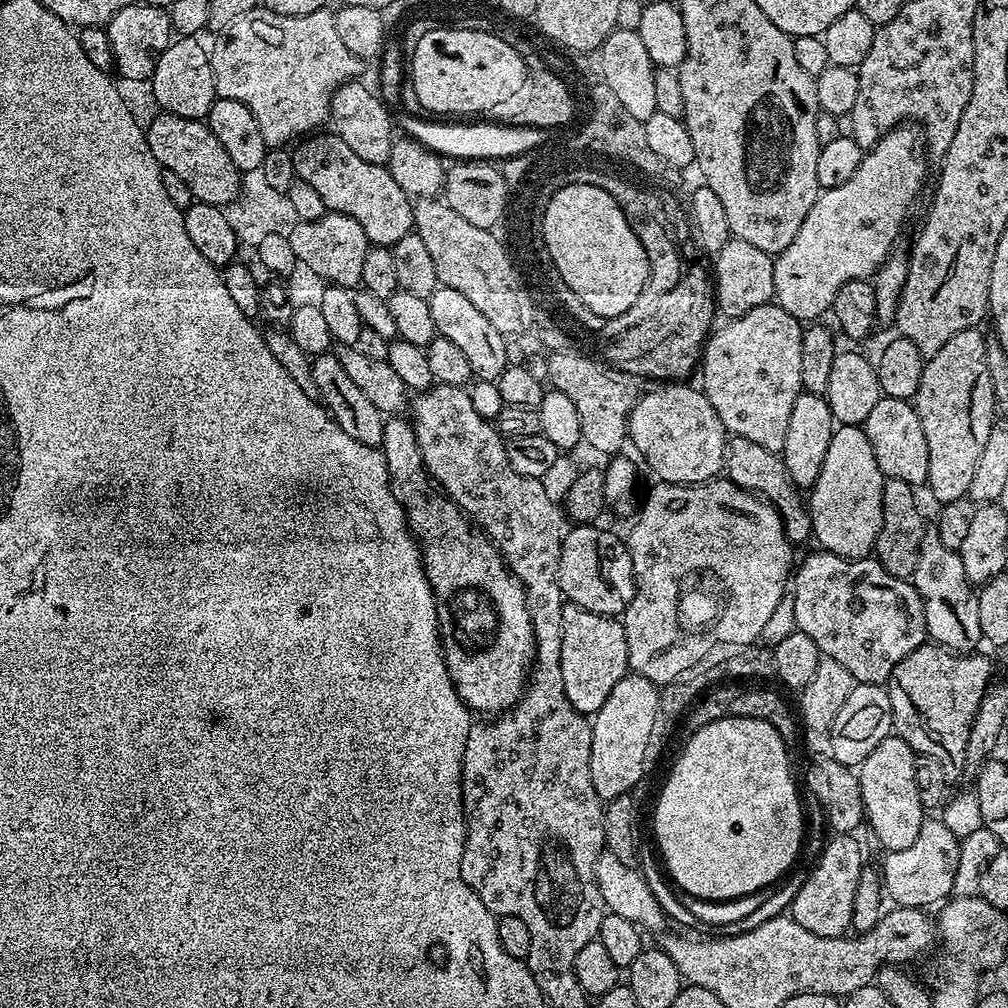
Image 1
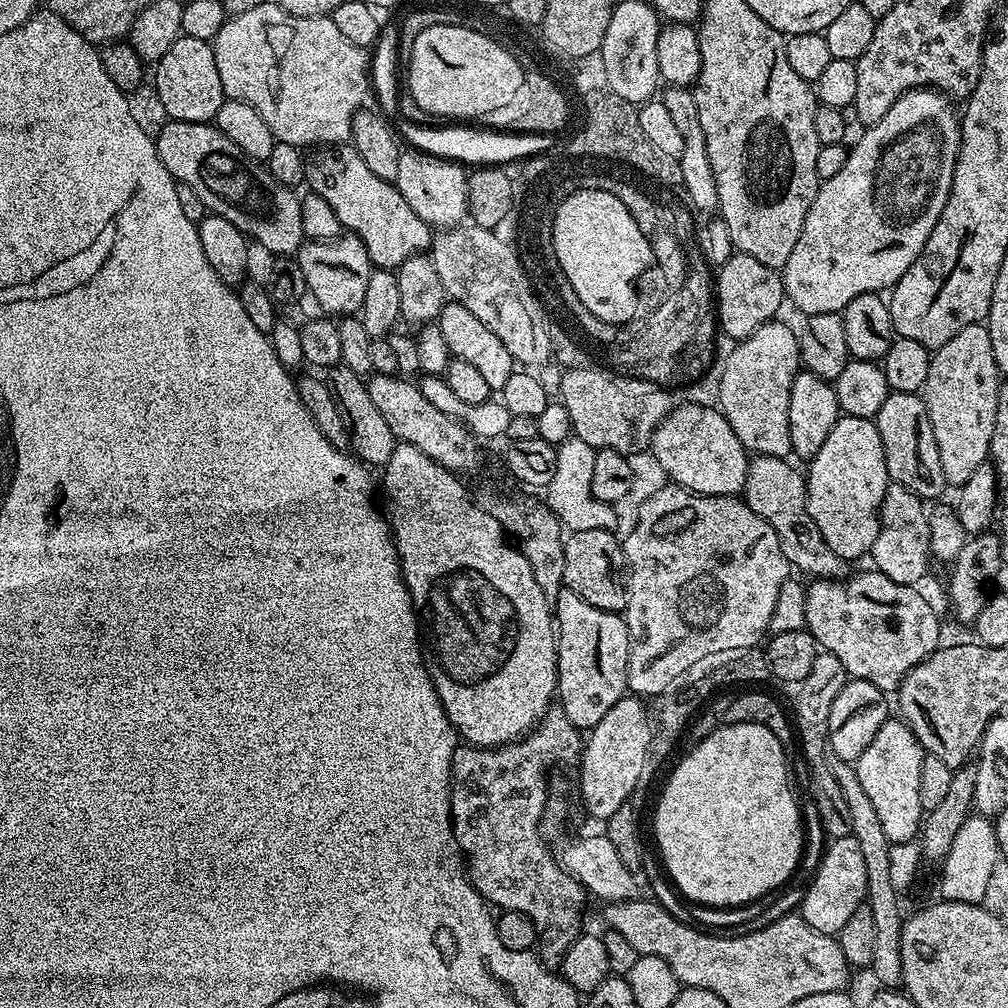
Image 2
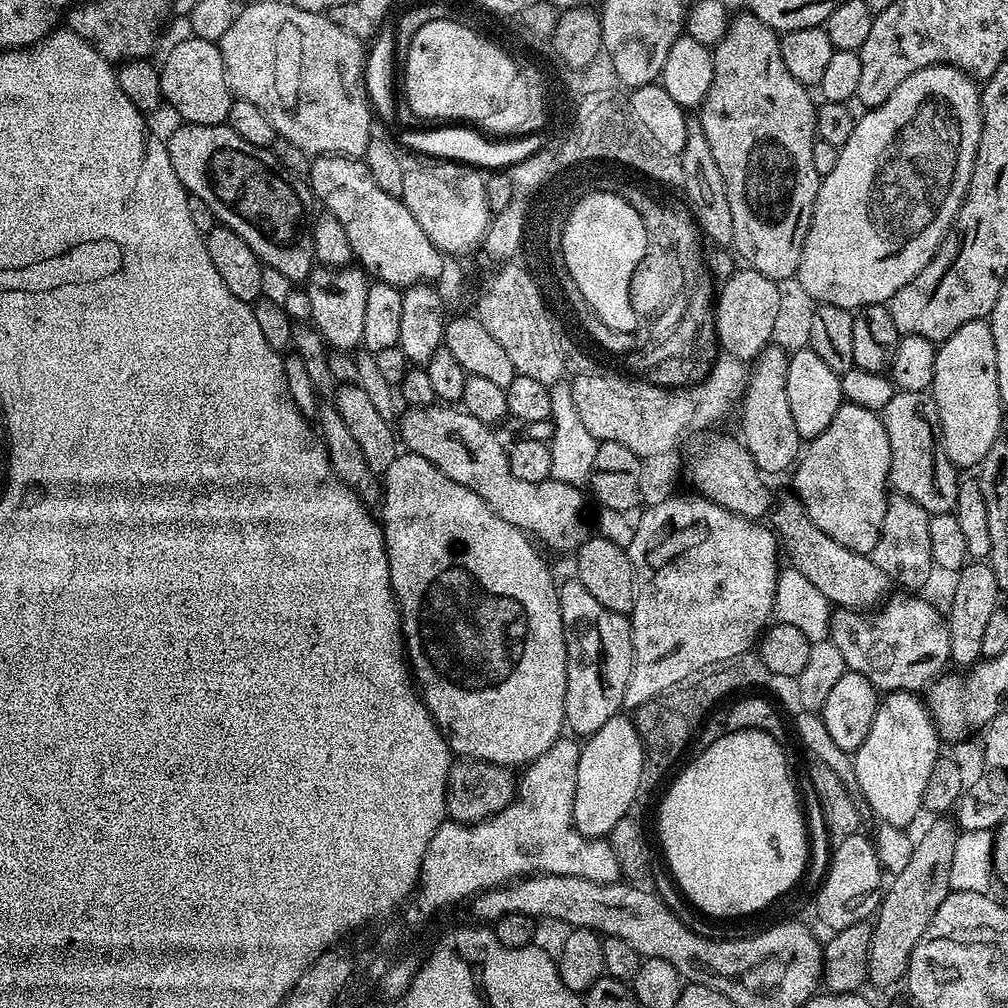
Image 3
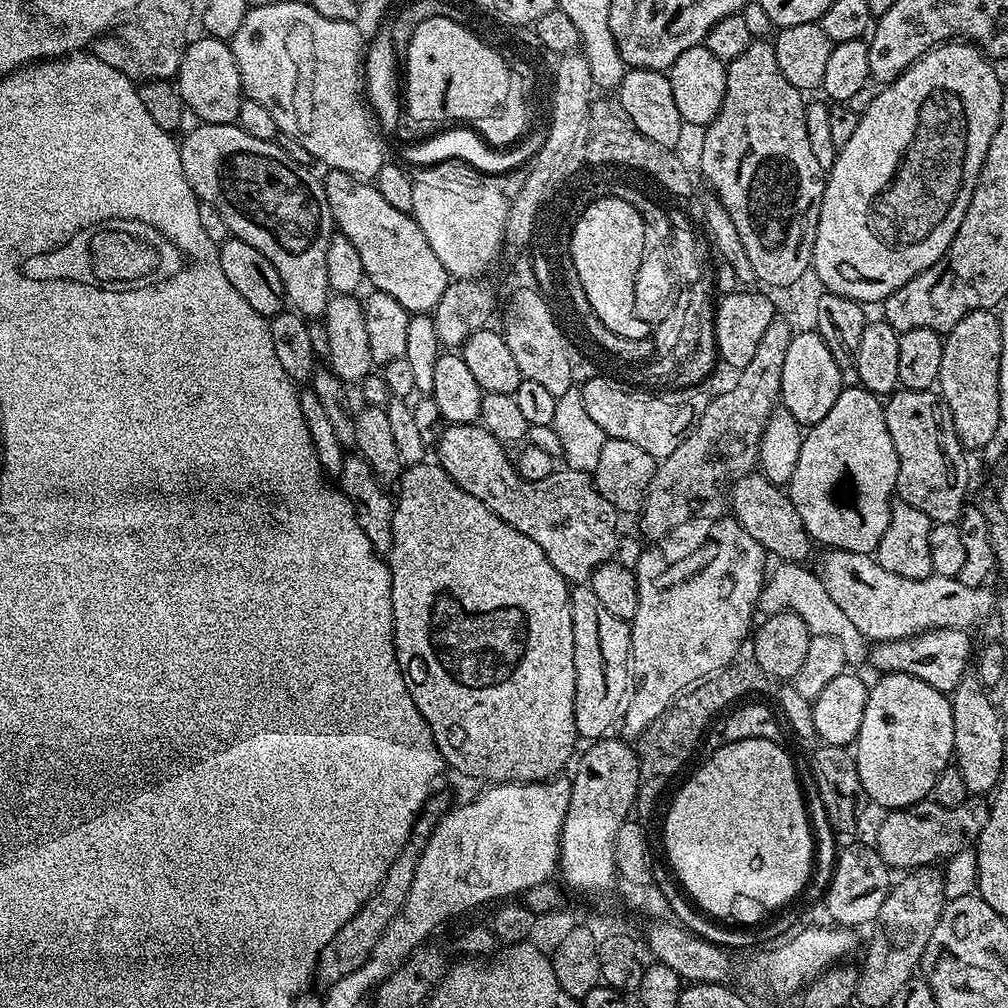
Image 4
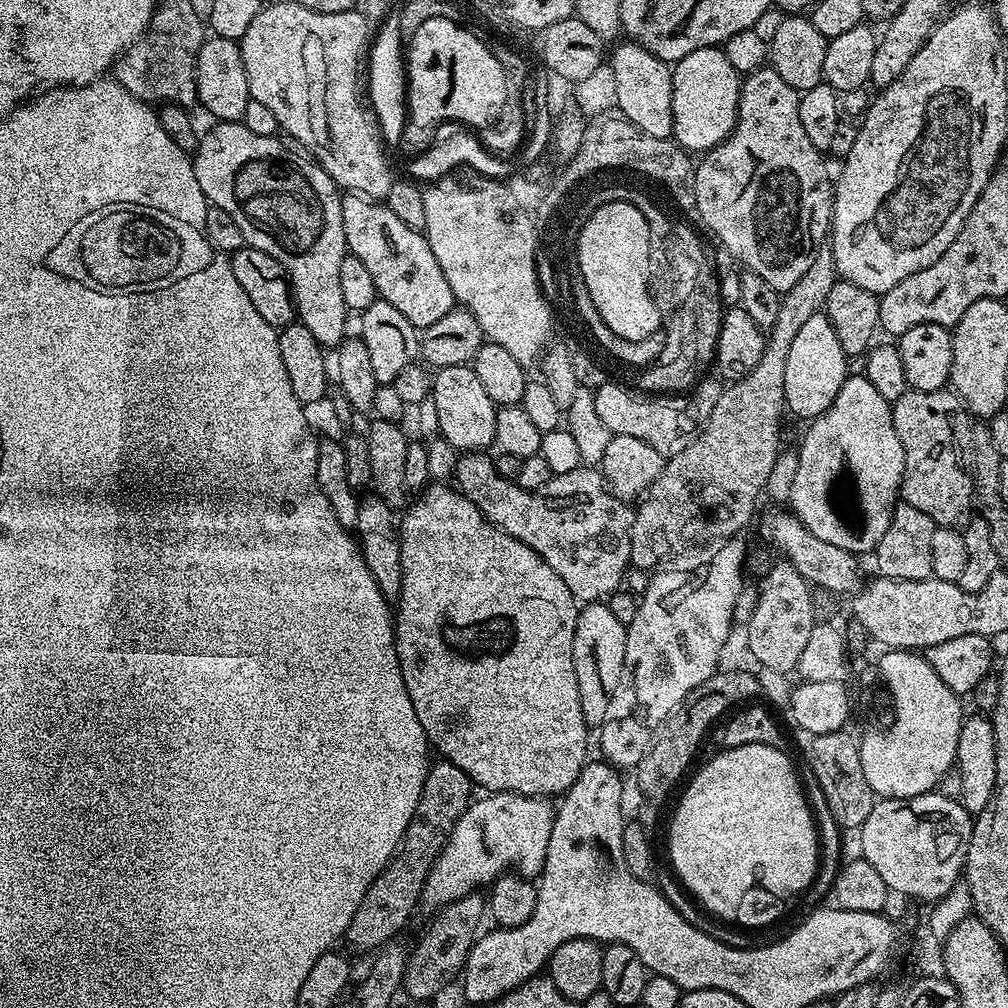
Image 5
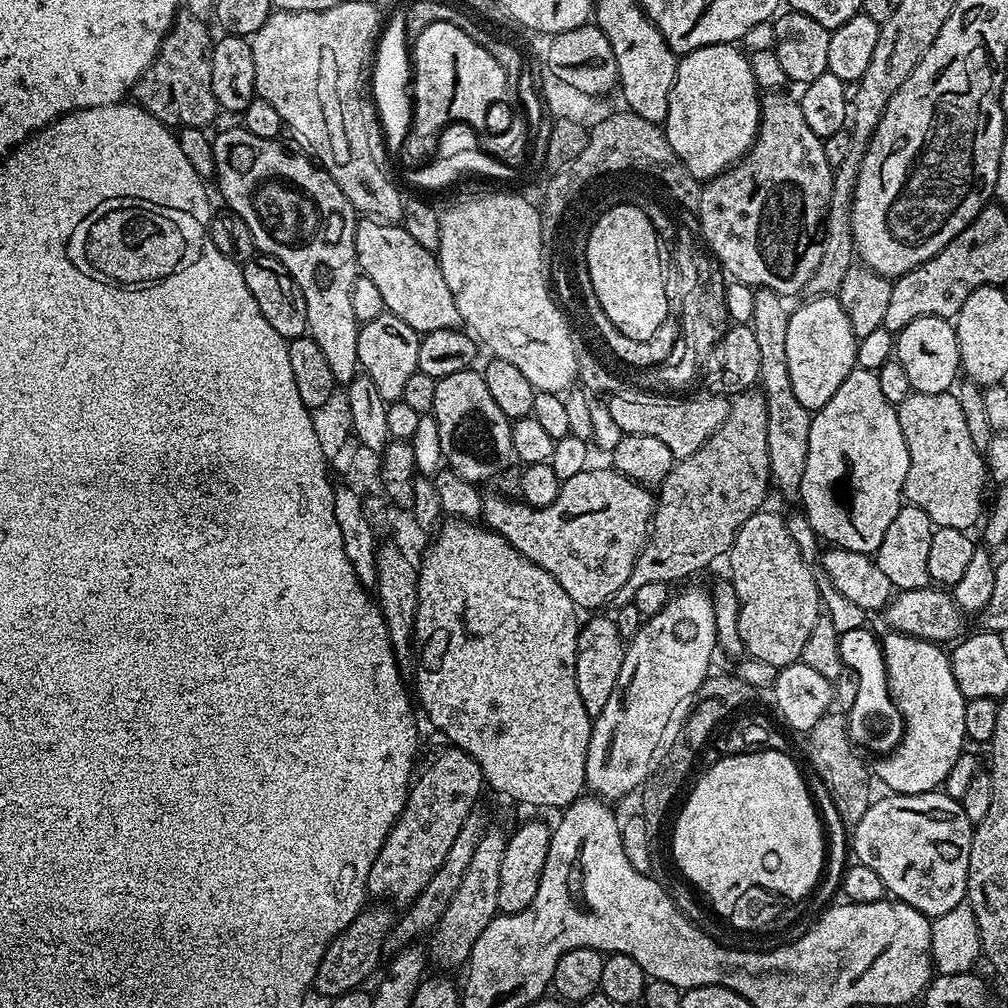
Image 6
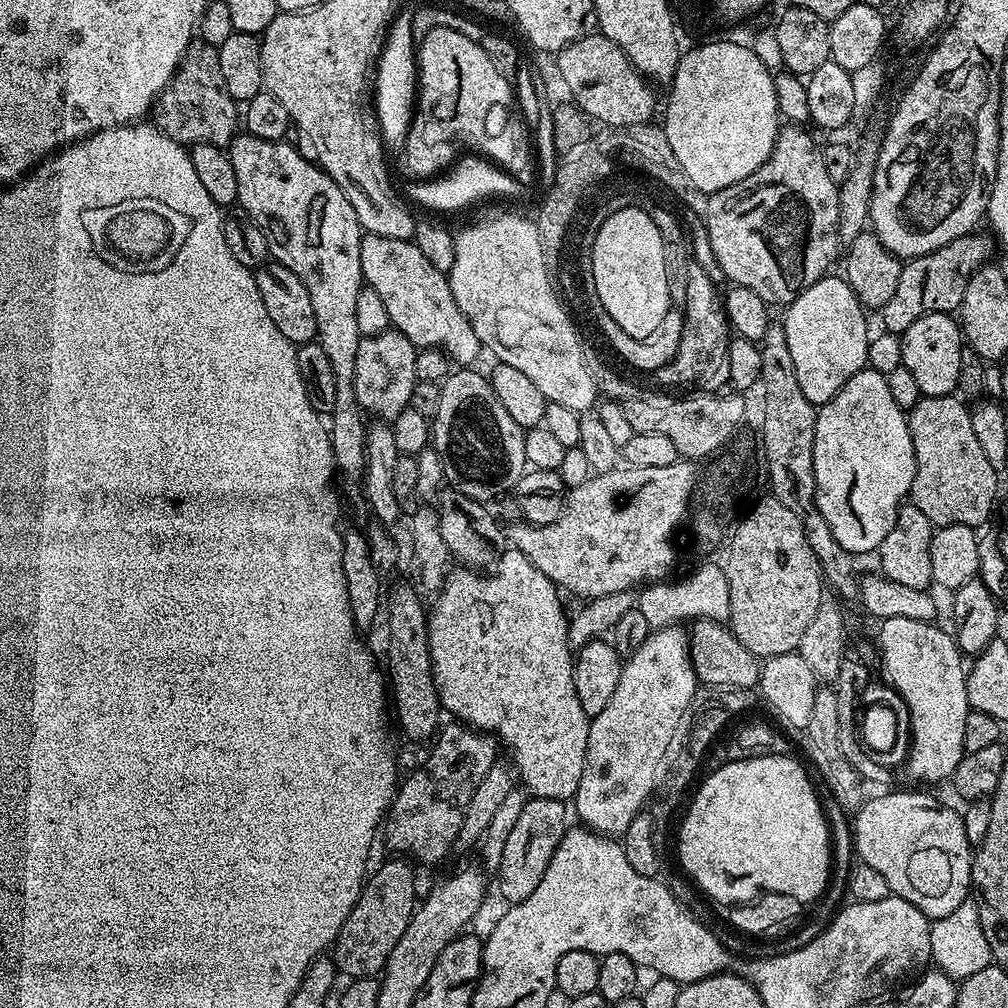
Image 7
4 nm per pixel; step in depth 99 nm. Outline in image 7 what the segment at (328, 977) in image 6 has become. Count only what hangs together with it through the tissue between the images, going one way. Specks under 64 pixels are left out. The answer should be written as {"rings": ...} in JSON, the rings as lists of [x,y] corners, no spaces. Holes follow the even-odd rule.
{"rings":[[[404,858],[392,859],[396,860],[386,861],[376,873],[371,873],[354,910],[350,910],[342,930],[336,935],[334,959],[337,969],[348,978],[372,978],[383,973],[390,952],[398,946],[398,938],[406,934],[406,926],[410,926],[410,918],[418,907],[413,865]]]}

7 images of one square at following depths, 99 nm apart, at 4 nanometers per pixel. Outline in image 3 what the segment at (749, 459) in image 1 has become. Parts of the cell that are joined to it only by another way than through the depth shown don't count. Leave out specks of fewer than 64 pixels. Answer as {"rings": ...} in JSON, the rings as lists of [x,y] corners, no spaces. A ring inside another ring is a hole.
{"rings":[[[788,494],[775,501],[770,524],[778,537],[783,555],[784,552],[788,555],[787,563],[796,568],[815,589],[820,590],[832,606],[872,610],[889,595],[889,578],[882,574],[882,570],[878,570],[878,566],[874,566],[871,555],[846,550],[846,546],[834,542],[834,538],[822,534],[822,530],[814,526],[810,514],[796,495]]]}

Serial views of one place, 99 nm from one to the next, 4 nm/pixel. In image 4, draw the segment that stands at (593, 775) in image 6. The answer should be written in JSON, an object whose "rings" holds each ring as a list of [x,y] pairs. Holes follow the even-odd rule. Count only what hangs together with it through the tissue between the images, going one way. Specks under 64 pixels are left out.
{"rings":[[[735,518],[727,519],[713,530],[712,540],[706,541],[701,548],[694,549],[689,556],[658,569],[656,573],[652,573],[652,560],[648,554],[641,555],[635,566],[639,600],[637,612],[630,621],[630,668],[635,675],[636,672],[640,675],[640,681],[637,684],[635,681],[630,692],[630,703],[622,716],[622,724],[624,720],[632,738],[638,738],[647,732],[649,722],[658,719],[681,692],[691,689],[707,676],[721,672],[733,663],[741,655],[740,643],[744,639],[745,643],[753,631],[752,615],[757,615],[757,600],[766,579],[766,553],[761,544],[754,542],[754,538],[742,530]]]}

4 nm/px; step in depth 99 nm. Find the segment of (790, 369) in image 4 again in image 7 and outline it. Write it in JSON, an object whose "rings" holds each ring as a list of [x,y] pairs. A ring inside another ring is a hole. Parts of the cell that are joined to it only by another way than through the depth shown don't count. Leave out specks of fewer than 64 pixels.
{"rings":[[[840,274],[823,276],[814,286],[802,290],[792,304],[787,305],[788,312],[782,317],[786,330],[786,342],[790,345],[790,355],[794,357],[794,374],[798,374],[798,386],[802,394],[814,405],[830,402],[854,378],[854,374],[862,371],[868,363],[867,350],[870,341],[866,310],[858,302],[854,290],[850,290],[848,281]]]}

